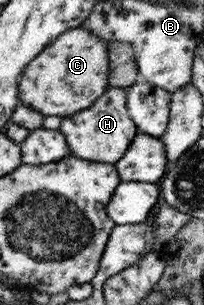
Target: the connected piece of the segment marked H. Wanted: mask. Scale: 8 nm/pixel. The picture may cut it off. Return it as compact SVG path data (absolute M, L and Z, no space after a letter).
M115 87L107 91L107 95L103 95L103 99L95 103L95 107L81 111L77 115L79 121L73 121L71 117L65 117L61 121L59 131L63 131L63 135L67 135L67 143L71 143L71 156L89 160L91 155L91 161L112 164L123 157L123 154L130 149L134 137L139 133L138 126L126 107L126 94L127 89Z

